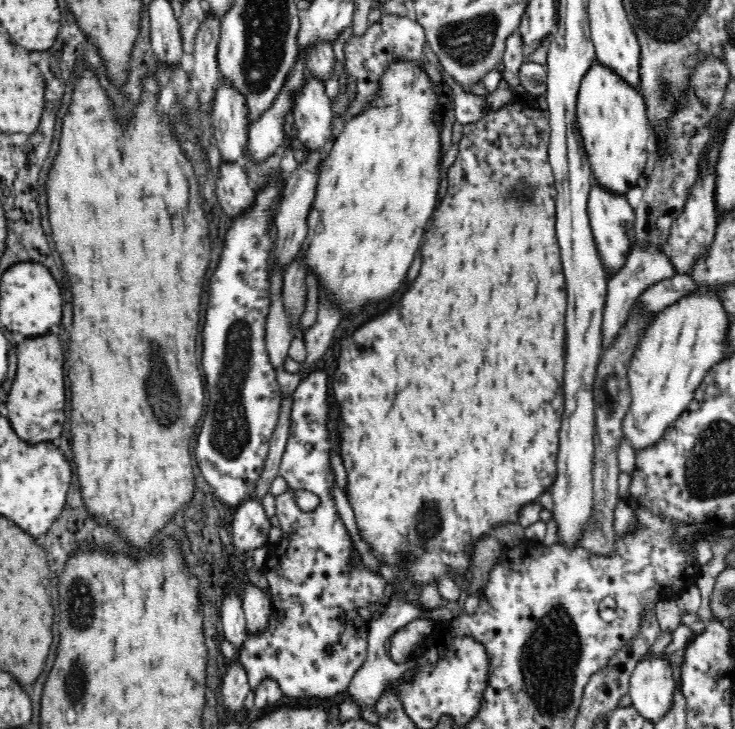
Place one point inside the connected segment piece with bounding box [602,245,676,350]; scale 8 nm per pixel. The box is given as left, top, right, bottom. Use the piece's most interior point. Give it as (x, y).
(646, 265)

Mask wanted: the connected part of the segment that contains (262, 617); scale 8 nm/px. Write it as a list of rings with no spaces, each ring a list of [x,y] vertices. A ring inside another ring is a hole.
[[[250,582],[244,588],[242,599],[247,631],[261,633],[266,628],[270,614],[273,613],[271,594]]]

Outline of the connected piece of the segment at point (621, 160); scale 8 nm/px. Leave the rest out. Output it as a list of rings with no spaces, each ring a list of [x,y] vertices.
[[[596,60],[578,88],[576,117],[593,180],[614,194],[626,194],[641,186],[656,143],[640,91]]]

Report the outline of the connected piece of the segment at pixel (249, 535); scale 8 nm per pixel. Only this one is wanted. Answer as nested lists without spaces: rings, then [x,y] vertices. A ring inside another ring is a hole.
[[[248,497],[236,509],[232,522],[235,550],[248,552],[268,544],[268,531],[271,529],[271,524],[262,501]]]

